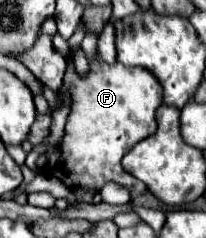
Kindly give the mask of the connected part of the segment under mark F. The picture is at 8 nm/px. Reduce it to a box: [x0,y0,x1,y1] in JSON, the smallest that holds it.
[28,53,162,199]

